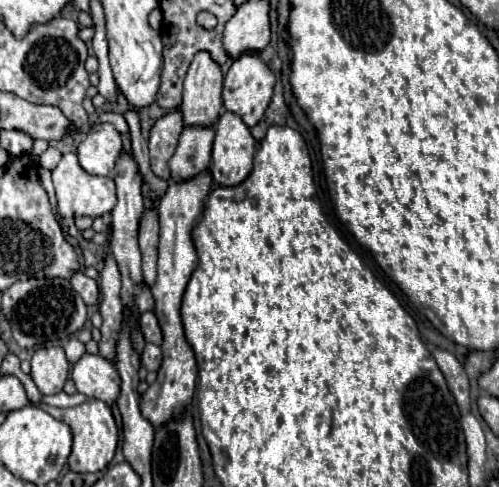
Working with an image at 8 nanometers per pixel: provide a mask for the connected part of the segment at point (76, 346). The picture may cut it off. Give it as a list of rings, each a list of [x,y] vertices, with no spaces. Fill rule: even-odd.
[[[73,336],[69,342],[67,342],[67,346],[65,346],[65,354],[67,354],[67,358],[71,360],[71,362],[77,362],[81,356],[83,356],[83,352],[85,352],[85,346]]]

